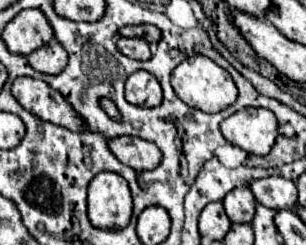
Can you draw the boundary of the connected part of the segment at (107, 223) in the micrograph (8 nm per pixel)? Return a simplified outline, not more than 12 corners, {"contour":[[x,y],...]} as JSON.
{"contour":[[98,173],[88,187],[88,219],[98,229],[130,223],[128,181]]}

